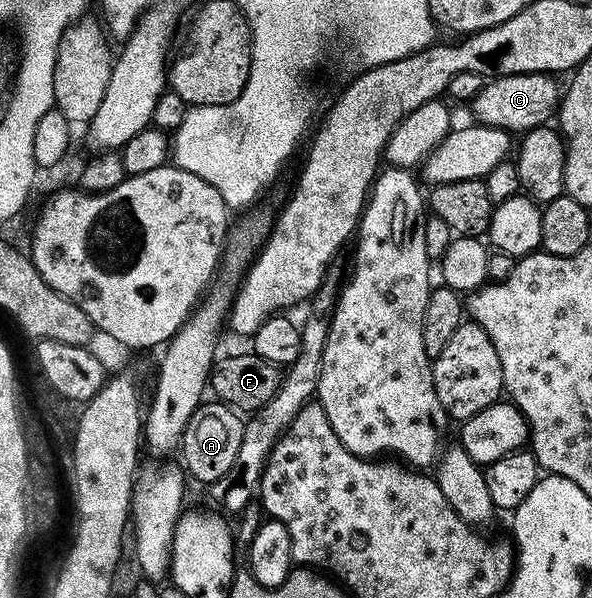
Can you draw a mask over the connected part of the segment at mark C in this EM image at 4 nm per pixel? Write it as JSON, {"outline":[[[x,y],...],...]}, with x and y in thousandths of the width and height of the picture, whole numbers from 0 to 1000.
{"outline":[[[882,122],[828,130],[792,172],[802,187],[801,201],[813,209],[851,216],[865,226],[882,226],[894,216],[926,207],[943,191],[948,174],[948,142],[929,122]]]}

